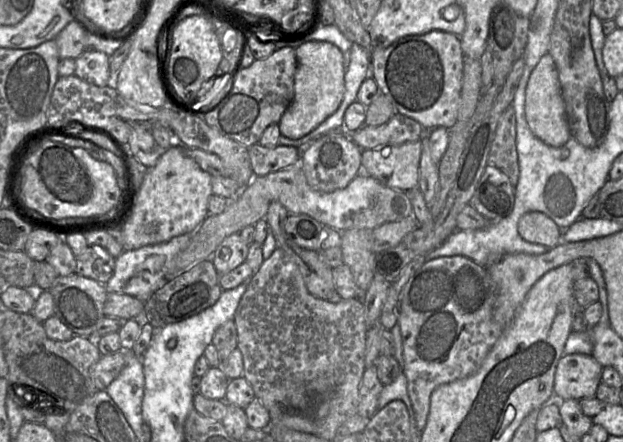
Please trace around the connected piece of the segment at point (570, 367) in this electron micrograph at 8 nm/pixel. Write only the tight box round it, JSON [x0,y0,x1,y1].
[554,355,603,401]

